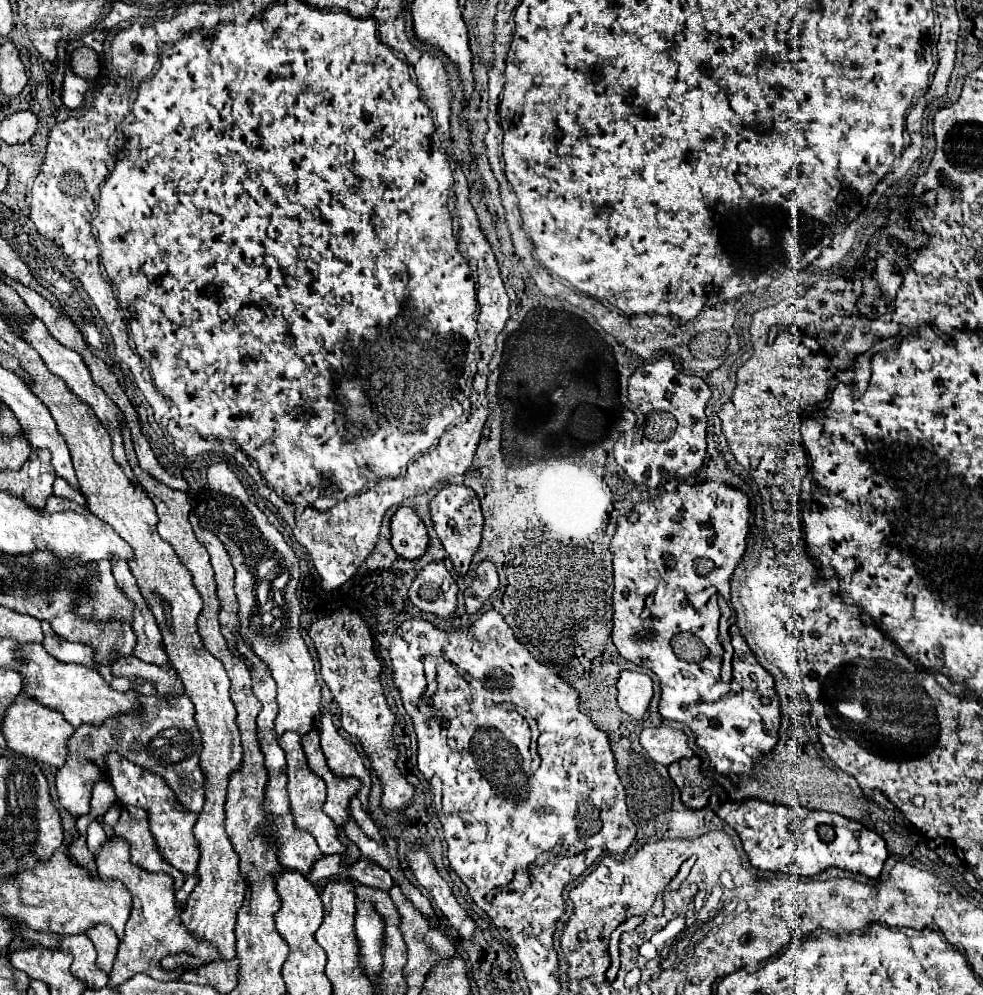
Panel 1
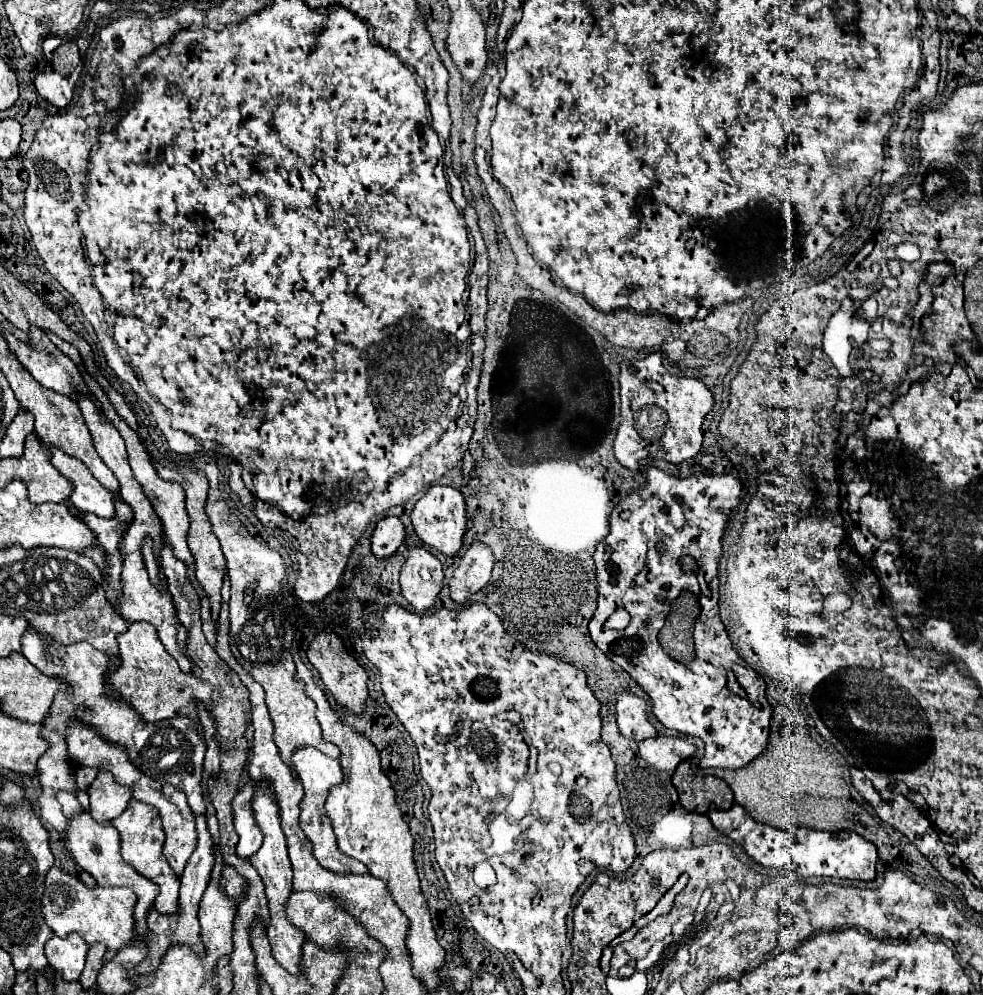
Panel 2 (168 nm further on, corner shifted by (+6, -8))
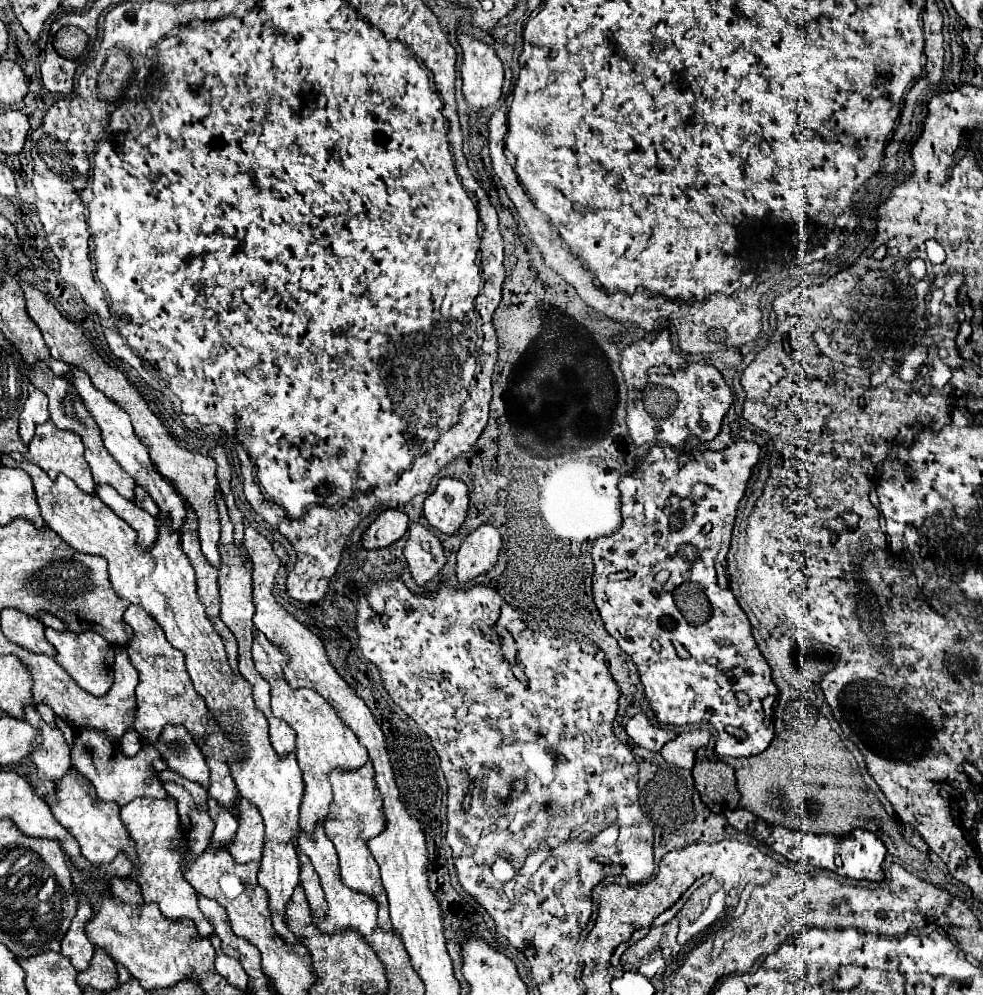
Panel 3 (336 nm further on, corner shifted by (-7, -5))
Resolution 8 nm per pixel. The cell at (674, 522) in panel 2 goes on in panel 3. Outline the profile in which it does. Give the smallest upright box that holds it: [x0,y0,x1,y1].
[594,441,778,757]

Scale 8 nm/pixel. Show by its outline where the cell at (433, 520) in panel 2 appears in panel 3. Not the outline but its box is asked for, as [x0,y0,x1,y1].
[424,477,468,535]

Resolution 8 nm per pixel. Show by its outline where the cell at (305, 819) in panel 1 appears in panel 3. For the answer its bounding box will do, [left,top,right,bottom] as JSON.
[324,763,394,931]

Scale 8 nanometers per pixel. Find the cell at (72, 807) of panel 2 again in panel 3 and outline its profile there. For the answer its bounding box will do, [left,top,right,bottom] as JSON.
[24,707,70,779]

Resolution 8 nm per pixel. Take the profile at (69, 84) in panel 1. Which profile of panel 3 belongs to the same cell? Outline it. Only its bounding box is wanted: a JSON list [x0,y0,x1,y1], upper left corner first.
[40,45,76,93]

